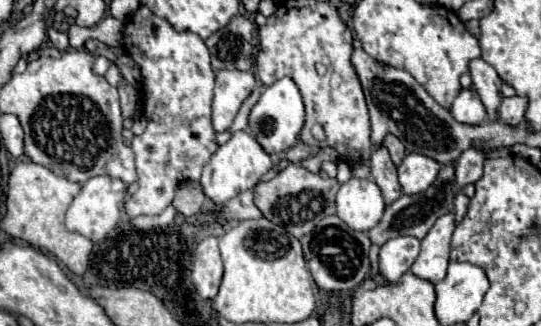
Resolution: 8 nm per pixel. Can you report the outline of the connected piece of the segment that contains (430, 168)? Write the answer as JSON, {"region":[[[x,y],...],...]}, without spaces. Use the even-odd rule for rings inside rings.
{"region":[[[409,153],[397,167],[401,191],[405,195],[415,195],[419,191],[425,191],[437,179],[439,169],[441,165],[435,159],[429,159],[419,153]]]}

